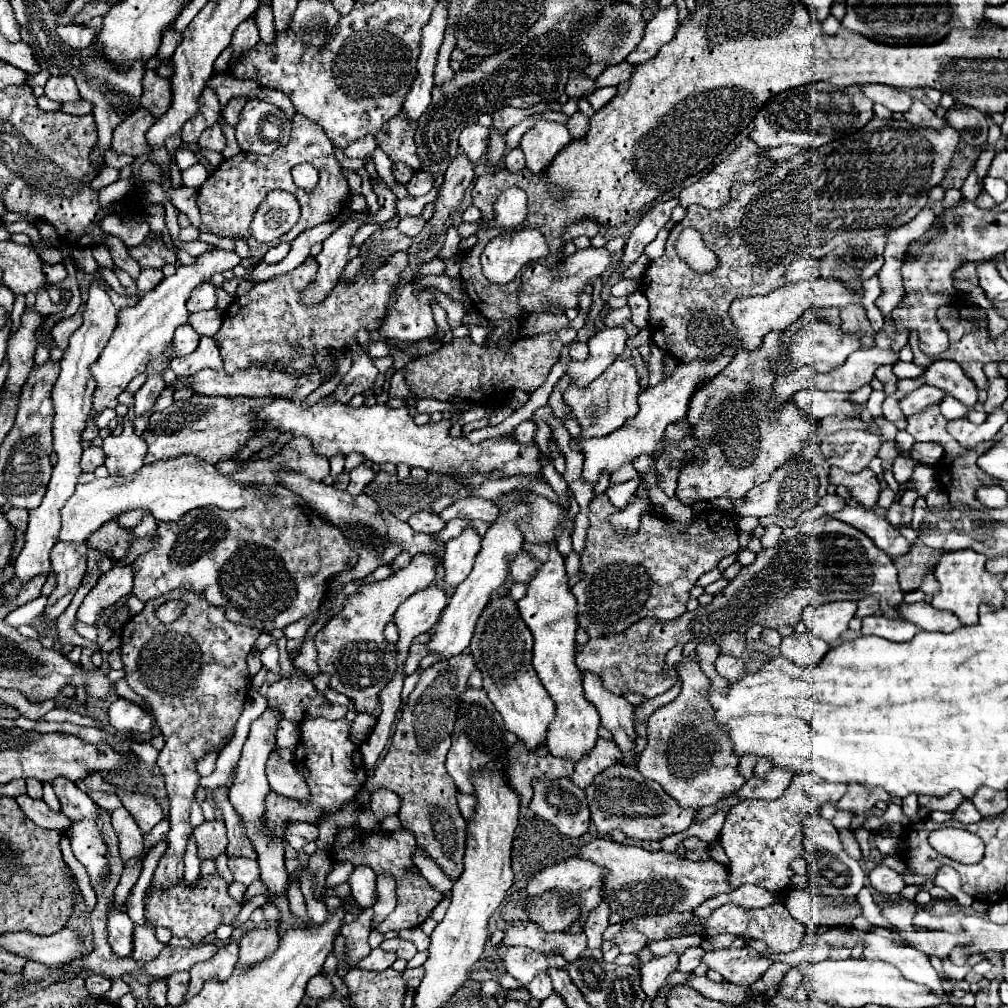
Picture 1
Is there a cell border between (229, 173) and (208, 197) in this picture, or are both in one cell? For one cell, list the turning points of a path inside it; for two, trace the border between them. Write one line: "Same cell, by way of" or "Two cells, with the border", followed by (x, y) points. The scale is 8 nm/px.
Same cell, by way of (216, 179)

